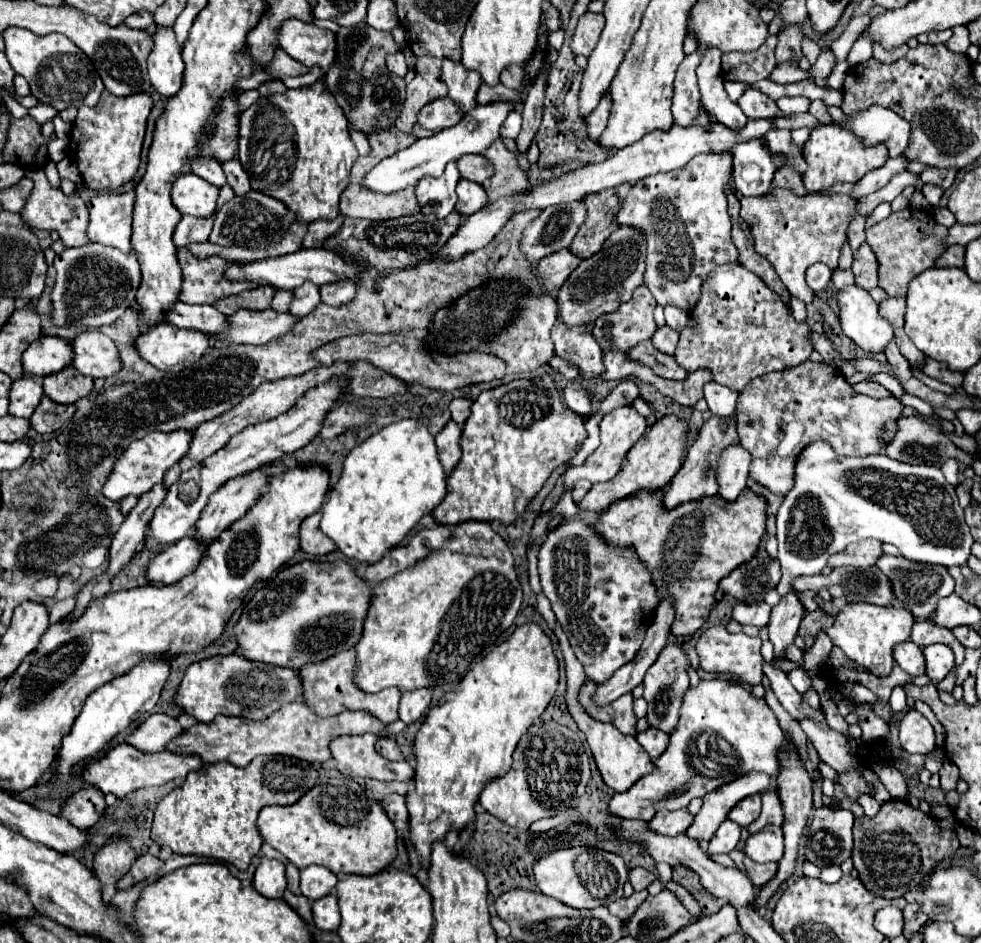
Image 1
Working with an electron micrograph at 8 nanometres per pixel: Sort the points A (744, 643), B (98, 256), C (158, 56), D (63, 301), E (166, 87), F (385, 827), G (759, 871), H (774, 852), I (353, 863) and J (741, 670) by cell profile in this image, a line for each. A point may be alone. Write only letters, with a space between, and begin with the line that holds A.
A J
B D
C E
F I
G
H

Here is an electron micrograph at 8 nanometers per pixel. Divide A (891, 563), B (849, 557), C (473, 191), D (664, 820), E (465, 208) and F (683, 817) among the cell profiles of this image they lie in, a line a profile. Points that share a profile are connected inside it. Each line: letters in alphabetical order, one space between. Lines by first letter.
A
B
C E
D F

